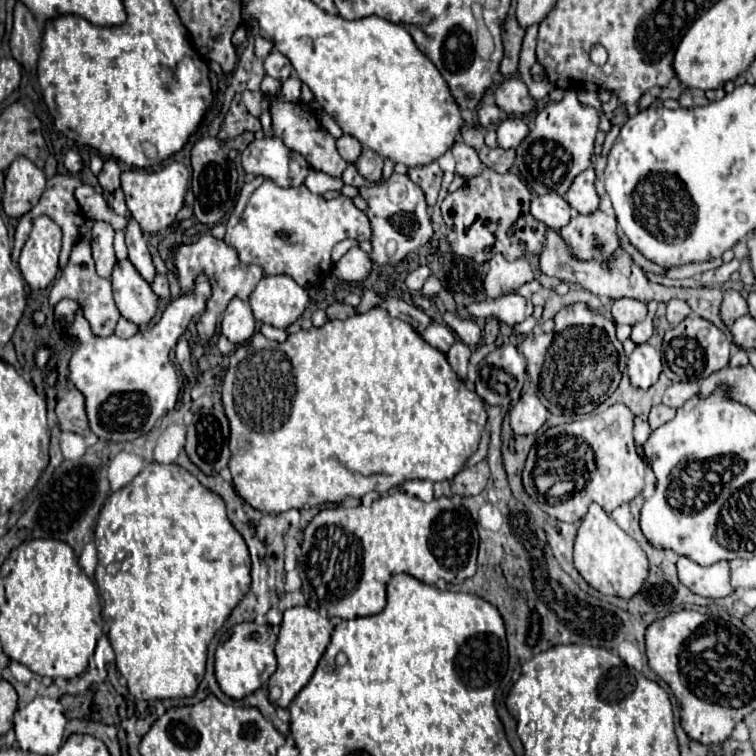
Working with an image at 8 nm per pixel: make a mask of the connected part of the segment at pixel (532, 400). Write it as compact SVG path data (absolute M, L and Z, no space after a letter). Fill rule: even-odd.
M522 394L520 402L508 414L512 430L520 436L528 436L534 434L546 422L548 410L544 408L536 394Z

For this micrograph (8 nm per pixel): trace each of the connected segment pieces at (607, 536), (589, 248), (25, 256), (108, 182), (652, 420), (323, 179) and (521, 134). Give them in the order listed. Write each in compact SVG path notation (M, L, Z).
M598 504L590 506L578 528L574 544L574 566L594 590L606 596L620 596L624 600L634 598L648 578L648 558L644 550L614 520L610 520L610 516Z
M600 210L588 216L576 214L570 224L560 230L560 236L572 246L572 254L576 254L580 262L596 258L598 262L608 264L608 258L620 248L616 218Z
M40 216L34 220L34 228L18 260L24 280L32 290L46 288L54 282L58 274L60 242L62 230L52 218Z
M110 158L104 162L102 172L98 174L98 182L106 192L112 192L112 190L120 188L120 174L122 174L122 170L120 170L118 162Z
M658 404L658 406L654 406L654 408L652 408L650 418L648 418L648 424L650 424L650 428L652 428L652 430L656 430L658 426L662 426L662 424L670 422L670 420L674 418L674 414L676 414L676 410L674 410L674 408L668 408L668 406L664 406L664 404Z
M310 170L310 174L308 174L308 178L306 178L304 184L308 186L308 190L312 194L324 194L326 190L340 190L344 186L342 180L330 178L328 174L318 172L318 170Z
M506 118L500 122L496 136L498 136L498 146L500 148L518 148L520 142L526 138L528 126L522 118Z

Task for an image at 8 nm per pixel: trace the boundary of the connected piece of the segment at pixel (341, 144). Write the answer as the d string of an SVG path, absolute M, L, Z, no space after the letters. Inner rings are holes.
M348 134L338 138L336 144L338 144L338 150L340 150L340 156L350 164L354 164L358 160L358 154L362 154L362 144Z

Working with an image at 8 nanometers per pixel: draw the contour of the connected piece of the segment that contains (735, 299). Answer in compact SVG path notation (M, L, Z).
M726 290L724 292L724 302L720 306L720 320L730 326L734 324L734 320L738 320L740 316L746 316L748 314L748 306L746 306L746 300L734 292L734 290Z

